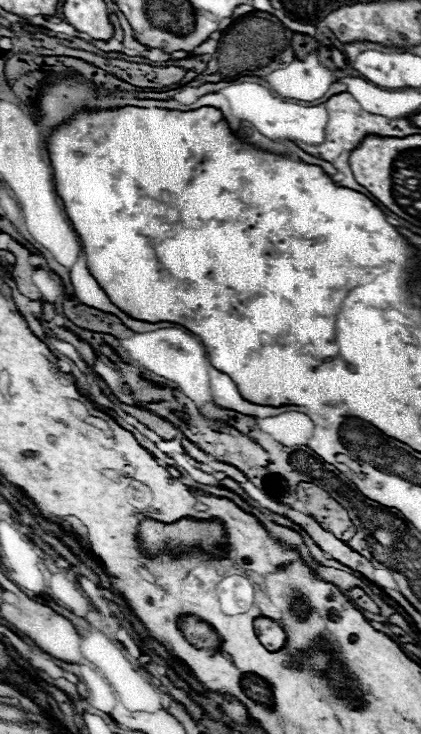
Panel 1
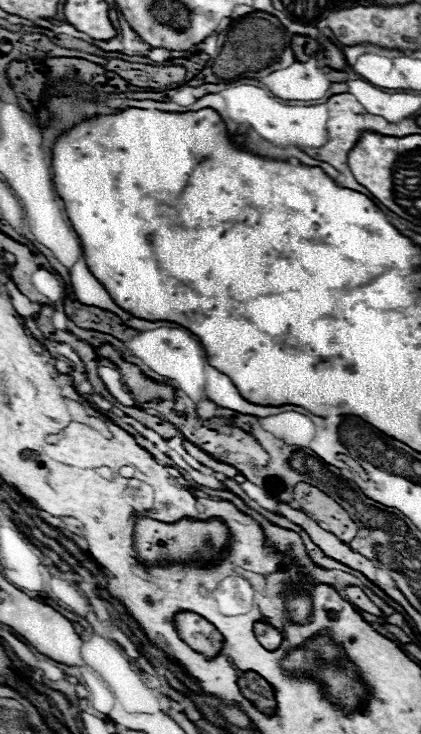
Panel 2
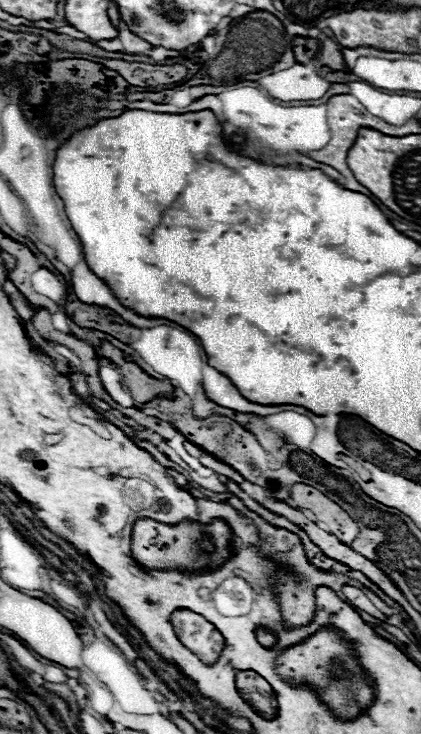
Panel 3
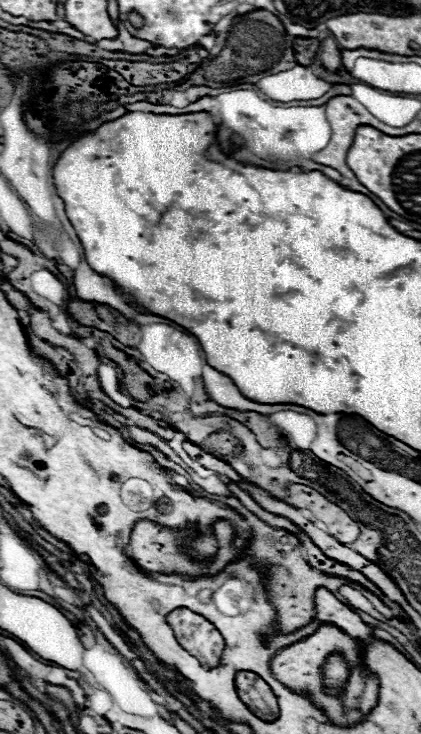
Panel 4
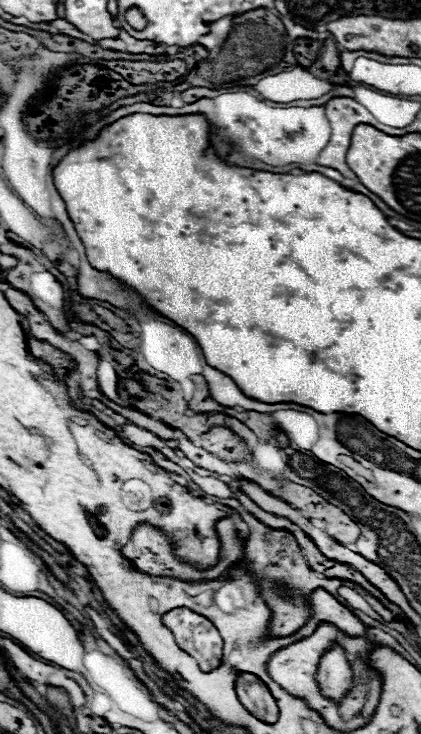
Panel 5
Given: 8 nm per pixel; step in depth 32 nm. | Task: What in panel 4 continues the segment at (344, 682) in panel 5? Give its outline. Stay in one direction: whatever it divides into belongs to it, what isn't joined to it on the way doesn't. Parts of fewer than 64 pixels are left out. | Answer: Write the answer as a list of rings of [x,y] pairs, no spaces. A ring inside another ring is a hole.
[[[334,654],[328,658],[326,666],[324,666],[324,680],[328,686],[342,686],[346,680],[348,680],[348,668],[346,668],[346,662]]]

